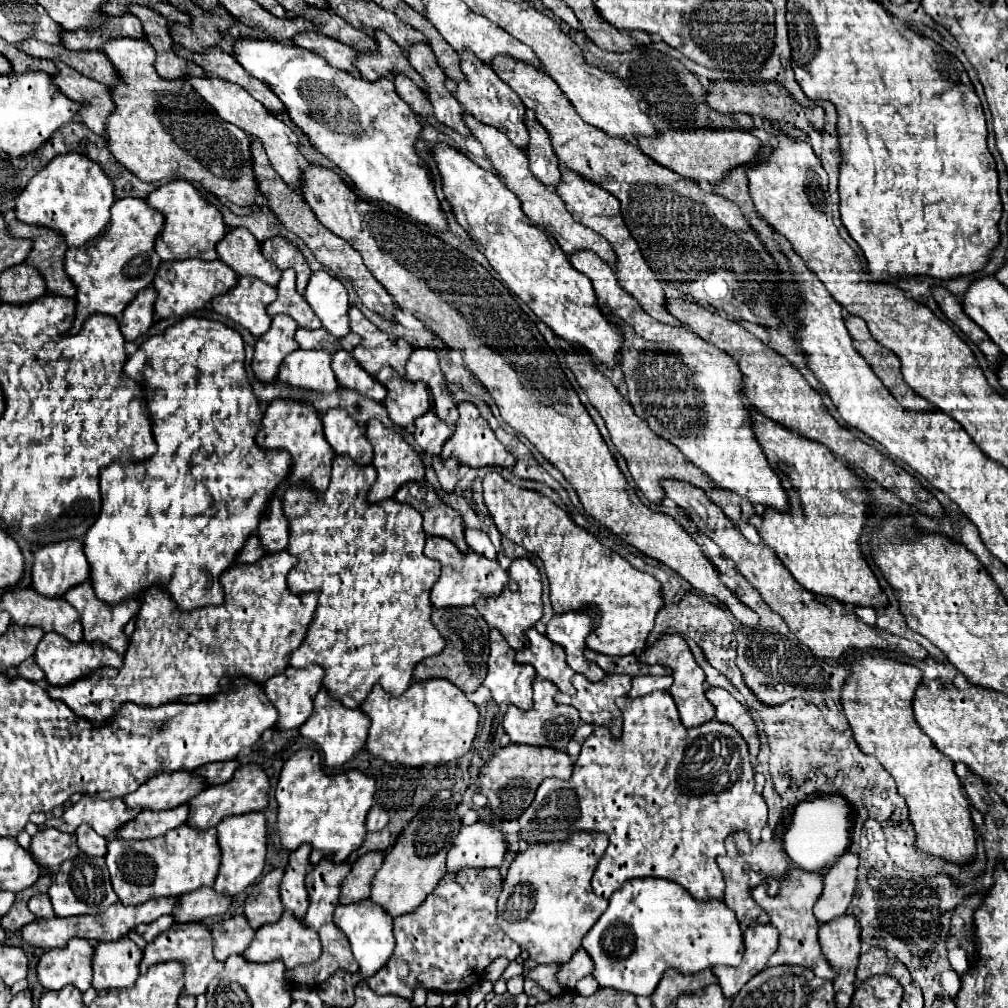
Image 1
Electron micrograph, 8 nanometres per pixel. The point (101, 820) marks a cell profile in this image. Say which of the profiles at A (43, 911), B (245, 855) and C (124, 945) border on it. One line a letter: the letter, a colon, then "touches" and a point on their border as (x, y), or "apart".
A: apart
B: apart
C: apart

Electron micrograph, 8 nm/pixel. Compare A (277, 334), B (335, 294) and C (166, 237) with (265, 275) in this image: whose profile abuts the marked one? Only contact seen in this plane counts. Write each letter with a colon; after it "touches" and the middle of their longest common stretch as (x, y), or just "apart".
A: apart
B: apart
C: touches (219, 241)

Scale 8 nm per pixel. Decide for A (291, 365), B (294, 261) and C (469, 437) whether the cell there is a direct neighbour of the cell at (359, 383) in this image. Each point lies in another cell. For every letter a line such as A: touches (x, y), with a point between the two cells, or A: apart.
A: touches (333, 371)
B: apart
C: apart

